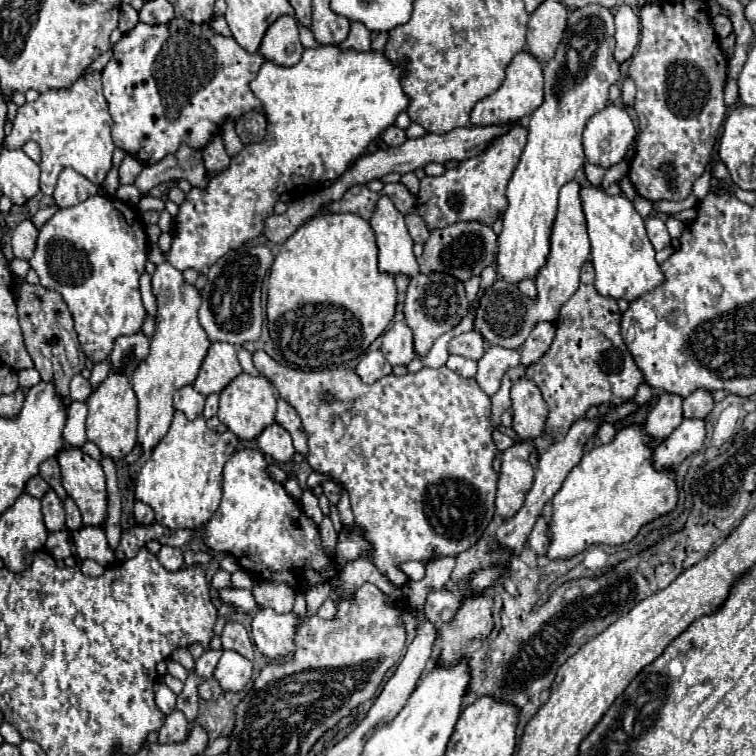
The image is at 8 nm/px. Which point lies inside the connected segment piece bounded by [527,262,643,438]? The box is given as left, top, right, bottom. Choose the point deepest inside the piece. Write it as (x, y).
(588, 364)

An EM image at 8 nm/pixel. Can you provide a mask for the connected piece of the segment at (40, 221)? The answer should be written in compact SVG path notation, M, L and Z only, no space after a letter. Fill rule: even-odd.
M49 206L49 208L41 208L33 218L31 218L31 222L37 226L37 228L41 228L53 214L55 214L55 210L57 210L57 206Z

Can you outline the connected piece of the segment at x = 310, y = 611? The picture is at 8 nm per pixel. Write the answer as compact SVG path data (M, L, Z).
M321 584L321 586L313 586L305 592L307 598L307 616L313 616L315 610L321 606L323 600L327 600L329 596L329 584Z

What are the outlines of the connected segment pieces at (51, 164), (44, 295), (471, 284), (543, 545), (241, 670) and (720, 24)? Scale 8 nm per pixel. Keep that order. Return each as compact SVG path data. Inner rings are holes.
M89 72L69 90L51 90L41 94L35 102L25 102L17 110L11 134L3 138L3 148L17 150L29 140L37 142L41 148L41 192L51 196L63 168L77 170L97 186L105 180L115 150L111 126L113 120L107 110L107 100L103 98L101 74Z
M13 276L13 282L19 286L17 314L19 314L19 324L23 328L27 352L31 354L41 378L55 386L57 396L63 398L63 404L67 408L71 404L69 382L75 374L79 374L85 368L85 354L81 354L69 308L65 306L61 294L57 294L55 290L45 290L43 286L31 286L19 276ZM69 346L77 348L77 354L69 354Z
M473 276L469 280L465 281L463 284L466 292L466 297L471 308L479 290L480 276Z
M541 516L529 536L529 548L537 558L543 558L547 554L547 546L549 546L549 528L545 516Z
M223 650L213 676L219 680L219 684L225 692L239 692L249 682L251 668L253 668L251 662L245 656L241 656L239 652Z
M723 14L715 16L715 18L711 20L711 24L713 24L713 28L715 28L715 32L717 32L719 38L727 38L727 36L731 34L731 30L733 30L731 20L729 20L727 16L723 16Z

